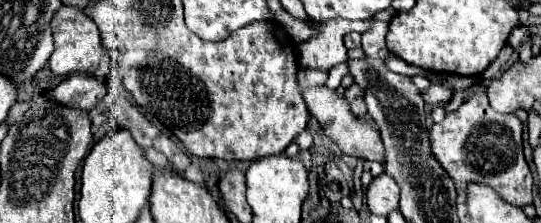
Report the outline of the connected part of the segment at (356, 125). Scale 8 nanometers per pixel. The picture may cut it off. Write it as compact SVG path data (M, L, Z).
M315 85L315 87L303 89L303 99L309 107L309 113L321 123L323 133L331 141L335 141L345 155L353 155L357 159L369 159L369 161L381 161L383 163L385 151L383 151L383 141L381 141L379 131L373 125L369 125L365 119L355 117L349 109L347 99L343 95L339 95L339 91L329 89L327 85Z

